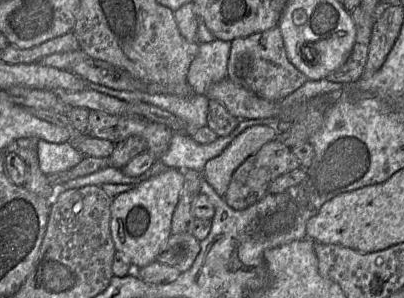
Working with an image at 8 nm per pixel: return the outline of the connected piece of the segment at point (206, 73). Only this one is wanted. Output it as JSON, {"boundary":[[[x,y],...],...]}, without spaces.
{"boundary":[[[215,39],[199,45],[199,52],[188,71],[187,82],[194,94],[205,95],[213,84],[227,77],[231,42]]]}

